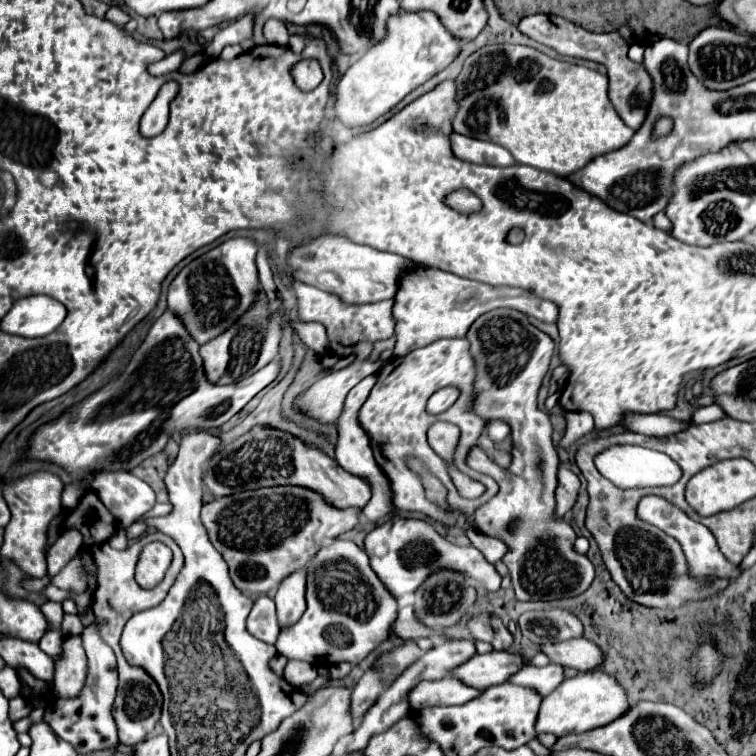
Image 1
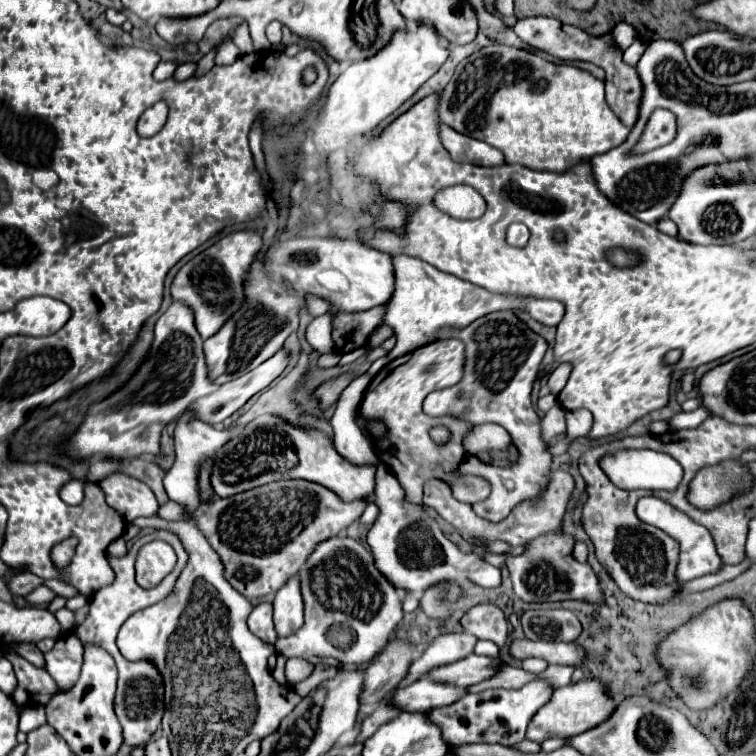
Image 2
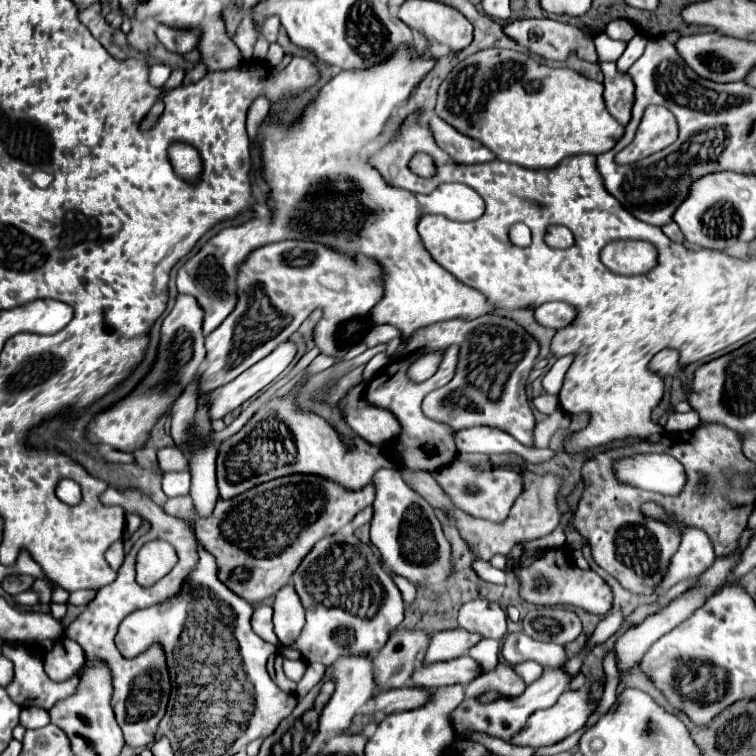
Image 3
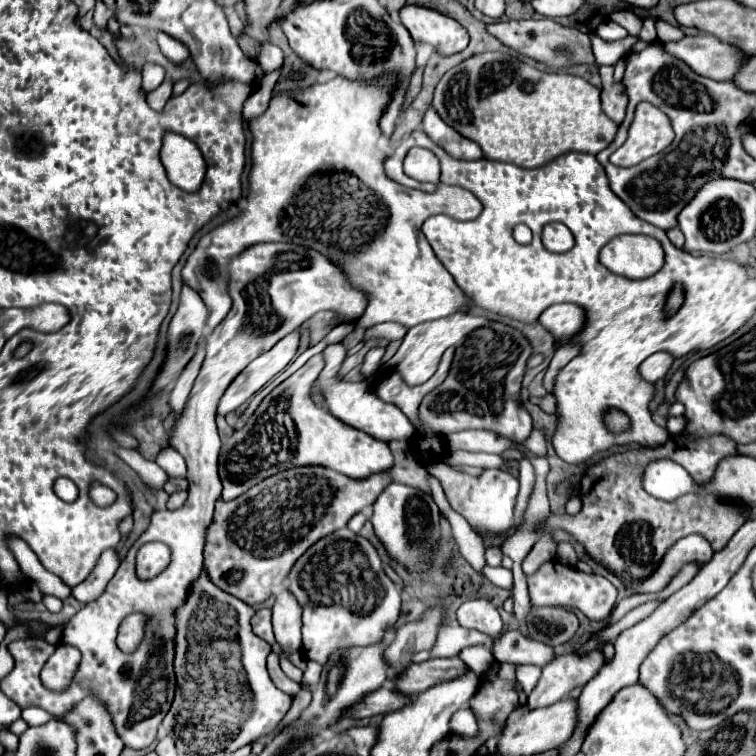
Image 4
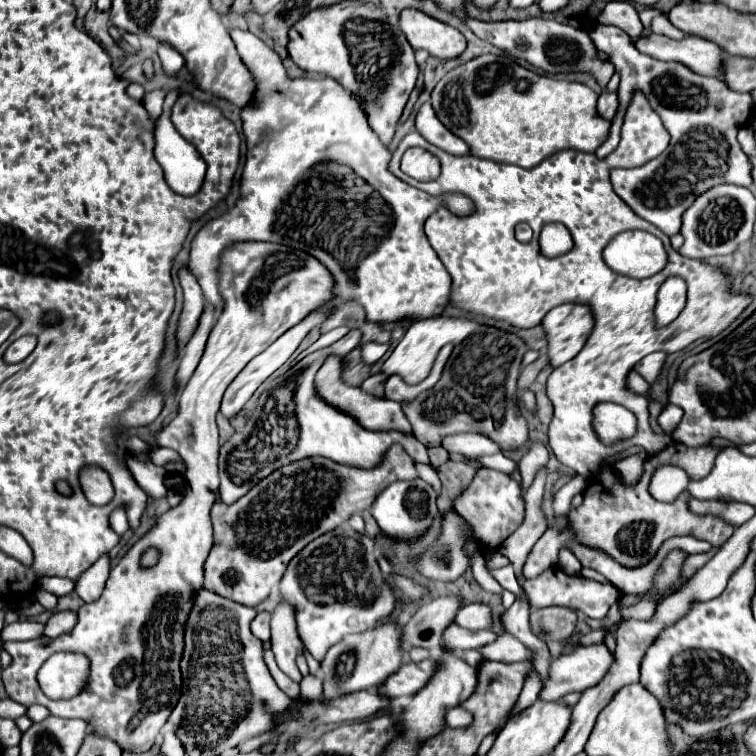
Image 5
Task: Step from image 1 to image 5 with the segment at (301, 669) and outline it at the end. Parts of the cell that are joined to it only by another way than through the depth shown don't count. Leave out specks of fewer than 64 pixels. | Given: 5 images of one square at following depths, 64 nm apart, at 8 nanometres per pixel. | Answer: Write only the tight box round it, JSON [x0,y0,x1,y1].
[270,602,302,682]

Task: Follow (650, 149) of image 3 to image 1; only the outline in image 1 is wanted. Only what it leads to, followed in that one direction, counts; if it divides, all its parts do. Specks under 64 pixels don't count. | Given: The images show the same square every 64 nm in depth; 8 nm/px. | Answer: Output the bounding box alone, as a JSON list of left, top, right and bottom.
[652,116,672,138]

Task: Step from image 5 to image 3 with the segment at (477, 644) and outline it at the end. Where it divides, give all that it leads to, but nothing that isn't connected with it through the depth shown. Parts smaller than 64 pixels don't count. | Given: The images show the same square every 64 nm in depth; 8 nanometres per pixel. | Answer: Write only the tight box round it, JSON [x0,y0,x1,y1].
[424,628,482,662]

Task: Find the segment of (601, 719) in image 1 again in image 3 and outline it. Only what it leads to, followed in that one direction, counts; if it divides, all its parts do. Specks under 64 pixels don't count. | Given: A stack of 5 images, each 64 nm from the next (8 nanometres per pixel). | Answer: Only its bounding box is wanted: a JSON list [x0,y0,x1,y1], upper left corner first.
[510,690,596,748]

